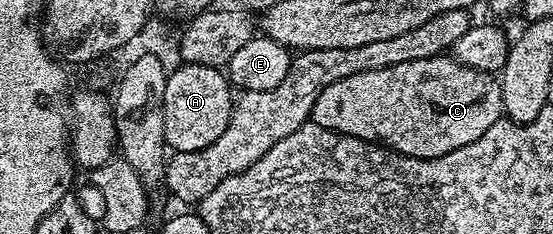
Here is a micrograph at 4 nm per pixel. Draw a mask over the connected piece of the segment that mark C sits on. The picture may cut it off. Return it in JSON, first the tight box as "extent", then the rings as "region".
{"extent":[311,56,502,158],"region":[[[452,56],[407,60],[405,64],[391,64],[389,68],[375,68],[371,72],[355,72],[355,76],[335,80],[335,84],[327,84],[327,88],[323,88],[323,92],[319,92],[311,115],[311,121],[319,124],[319,128],[334,130],[336,134],[355,136],[365,142],[376,142],[398,154],[405,154],[409,158],[438,158],[447,152],[455,152],[455,148],[463,148],[463,144],[471,144],[471,140],[479,140],[479,136],[483,136],[483,132],[487,132],[487,128],[491,128],[491,124],[502,121],[502,118],[500,81],[490,71],[476,70],[465,66]]]}

